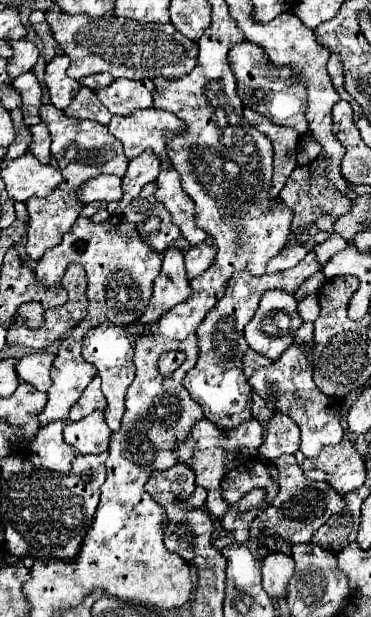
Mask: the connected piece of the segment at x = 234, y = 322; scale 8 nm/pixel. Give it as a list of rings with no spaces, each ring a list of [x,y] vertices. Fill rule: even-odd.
[[[310,250],[298,266],[278,274],[252,276],[250,272],[234,272],[228,282],[228,290],[224,298],[206,314],[206,318],[198,326],[196,336],[200,346],[200,358],[196,366],[184,376],[184,388],[190,392],[192,400],[196,400],[202,406],[204,416],[210,422],[214,422],[218,428],[224,428],[224,430],[236,428],[242,422],[252,420],[252,414],[250,414],[252,388],[246,376],[242,374],[242,354],[248,350],[248,344],[242,332],[258,308],[260,296],[270,288],[280,288],[288,294],[294,294],[298,286],[318,270],[320,266],[316,262],[316,254]]]

